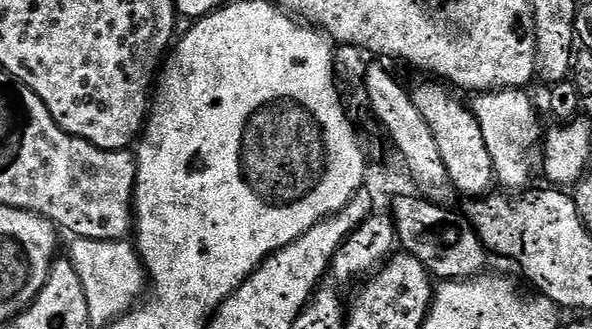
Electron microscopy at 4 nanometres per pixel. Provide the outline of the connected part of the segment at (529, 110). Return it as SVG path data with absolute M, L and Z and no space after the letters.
M501 89L494 93L480 93L470 102L469 108L485 135L485 147L493 159L495 176L504 190L523 191L528 188L531 176L537 173L537 158L541 149L539 113L531 97L523 89Z

